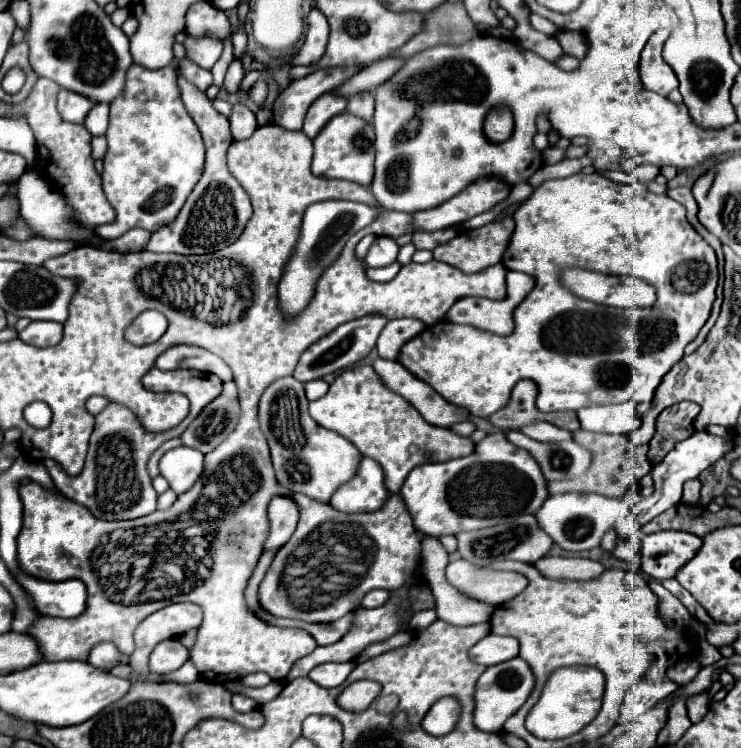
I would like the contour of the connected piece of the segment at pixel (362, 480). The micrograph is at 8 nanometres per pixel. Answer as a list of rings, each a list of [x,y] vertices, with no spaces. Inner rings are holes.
[[[363,456],[357,468],[357,474],[351,482],[339,486],[339,490],[331,496],[329,504],[339,512],[355,514],[355,512],[375,512],[389,498],[387,488],[383,486],[383,470],[381,466]]]

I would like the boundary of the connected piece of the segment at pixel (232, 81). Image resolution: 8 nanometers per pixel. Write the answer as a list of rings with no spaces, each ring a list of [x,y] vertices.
[[[233,60],[227,74],[225,74],[225,90],[227,92],[239,92],[241,90],[241,80],[243,80],[245,72],[243,72],[243,66],[241,66],[241,60]]]

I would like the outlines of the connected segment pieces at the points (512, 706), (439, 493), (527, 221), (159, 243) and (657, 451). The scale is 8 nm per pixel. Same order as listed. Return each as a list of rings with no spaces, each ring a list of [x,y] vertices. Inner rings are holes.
[[[519,656],[511,658],[507,662],[501,662],[497,666],[489,666],[481,674],[481,678],[477,682],[477,690],[475,690],[475,726],[479,730],[487,730],[487,732],[503,730],[507,716],[515,714],[521,708],[521,704],[525,704],[533,686],[535,686],[535,676],[533,676],[531,668],[527,666],[527,662]]]
[[[495,432],[489,434],[485,440],[481,440],[475,446],[475,452],[471,456],[465,458],[457,458],[457,460],[447,460],[447,462],[429,462],[429,464],[421,464],[415,466],[403,488],[401,488],[401,496],[407,504],[407,510],[413,518],[415,530],[425,534],[425,536],[445,536],[445,534],[459,534],[459,532],[469,532],[469,530],[481,530],[481,528],[489,528],[495,524],[507,524],[515,518],[519,518],[521,514],[535,514],[541,506],[543,500],[547,500],[549,492],[547,492],[547,480],[541,474],[539,464],[535,462],[535,458],[531,454],[527,454],[523,448],[513,446],[503,432]]]
[[[579,172],[569,178],[545,180],[523,204],[519,204],[513,212],[513,220],[515,230],[501,262],[511,266],[511,270],[535,278],[535,288],[513,312],[513,332],[509,336],[499,336],[475,326],[439,320],[409,340],[401,348],[397,362],[445,400],[479,418],[489,418],[493,412],[501,410],[509,402],[513,386],[523,378],[537,384],[537,408],[541,412],[651,400],[661,378],[683,358],[685,346],[707,322],[719,280],[715,250],[687,222],[685,208],[669,196],[649,192],[645,184],[617,184],[597,172]],[[567,266],[591,268],[615,276],[637,276],[657,288],[657,302],[647,310],[637,310],[637,314],[633,314],[633,310],[615,308],[613,316],[613,308],[581,300],[561,286],[559,272]]]
[[[177,74],[177,82],[179,82],[183,104],[189,116],[193,118],[193,122],[197,124],[197,128],[201,130],[201,136],[207,148],[207,160],[205,160],[203,176],[193,188],[193,192],[189,194],[179,216],[169,226],[163,226],[161,230],[153,232],[145,250],[173,252],[173,254],[183,254],[183,256],[213,254],[213,250],[221,250],[233,244],[241,236],[245,224],[249,222],[253,214],[253,208],[251,208],[247,192],[241,188],[241,184],[235,180],[235,176],[231,176],[227,168],[227,148],[233,142],[229,120],[223,114],[219,114],[213,108],[211,100],[205,96],[205,92],[195,88],[189,80],[183,80],[183,76]]]
[[[679,402],[665,408],[657,418],[657,432],[649,446],[649,460],[653,464],[661,462],[671,448],[693,434],[693,420],[699,414],[699,404]]]

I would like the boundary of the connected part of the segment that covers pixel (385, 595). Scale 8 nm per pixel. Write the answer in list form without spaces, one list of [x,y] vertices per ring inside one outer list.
[[[371,590],[365,598],[363,598],[363,602],[361,604],[375,604],[375,606],[383,606],[387,600],[389,600],[389,596],[391,596],[391,592],[387,592],[387,590]]]

